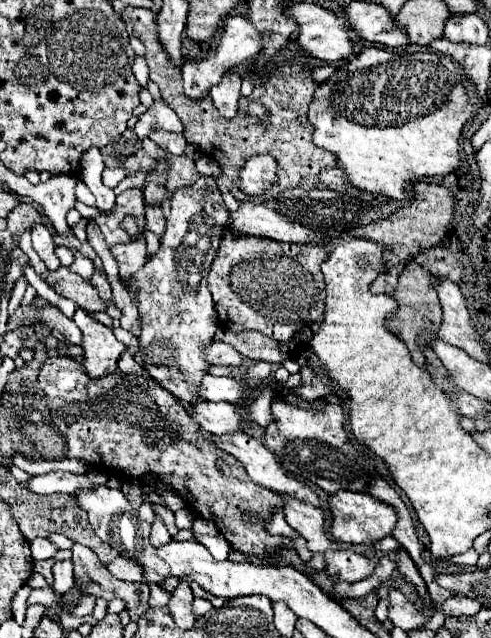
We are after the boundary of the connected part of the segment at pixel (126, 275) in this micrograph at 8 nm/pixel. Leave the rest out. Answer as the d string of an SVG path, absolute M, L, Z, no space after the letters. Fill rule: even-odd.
M143 235L139 239L135 239L133 243L111 247L111 253L115 255L115 259L119 263L119 275L121 275L121 279L125 283L131 283L133 275L139 269L143 269L143 265L149 261L147 247L145 247L145 237Z

